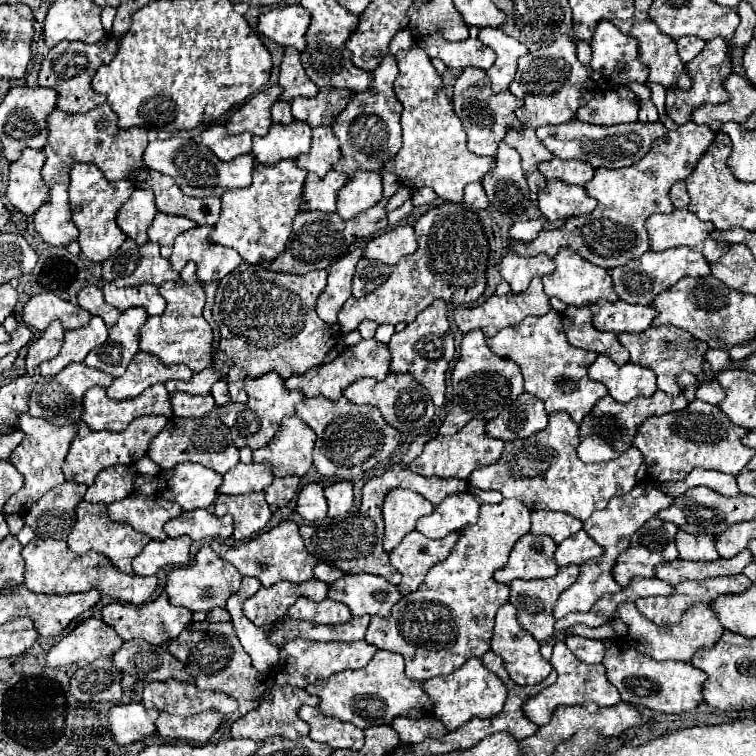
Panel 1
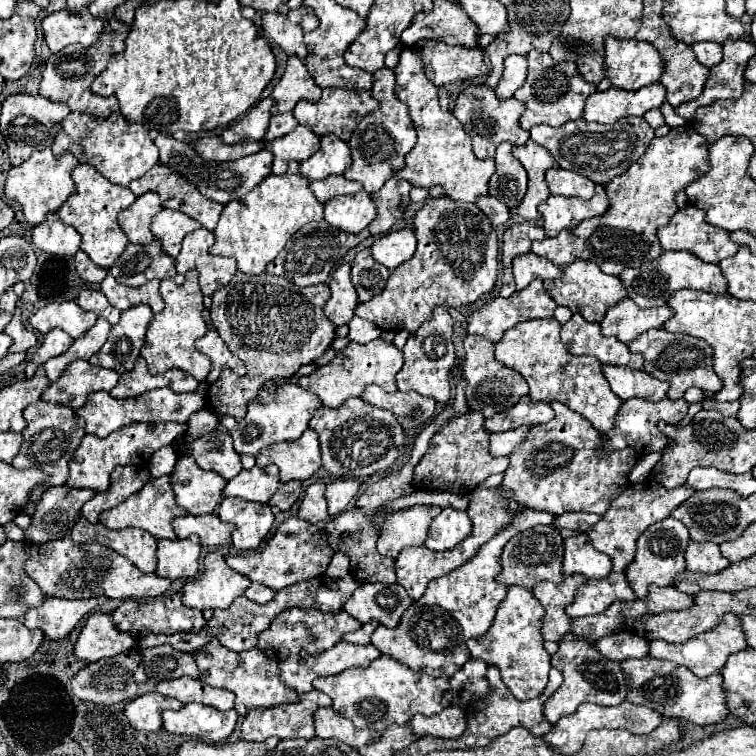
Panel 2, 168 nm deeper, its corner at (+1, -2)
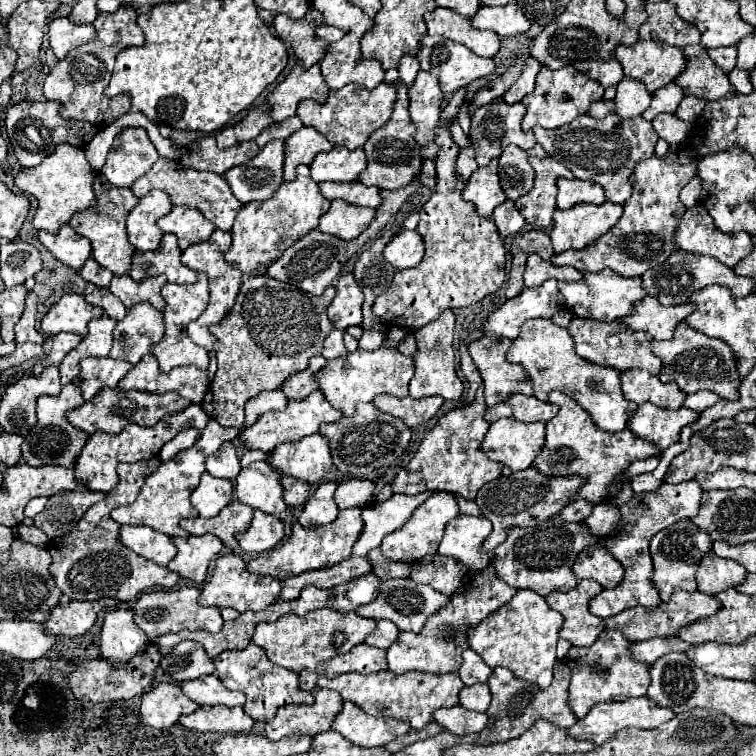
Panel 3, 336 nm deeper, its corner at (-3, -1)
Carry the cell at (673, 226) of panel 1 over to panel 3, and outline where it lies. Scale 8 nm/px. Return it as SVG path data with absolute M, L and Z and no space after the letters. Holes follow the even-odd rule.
M703 204L699 206L693 206L689 208L683 218L681 218L681 224L679 224L679 230L675 234L675 242L681 250L685 252L693 252L693 254L707 254L707 256L713 256L715 260L723 262L725 266L729 268L735 268L739 260L743 260L745 256L751 254L753 250L753 242L751 242L751 234L747 232L739 232L739 234L723 234L715 228L707 208L703 208Z

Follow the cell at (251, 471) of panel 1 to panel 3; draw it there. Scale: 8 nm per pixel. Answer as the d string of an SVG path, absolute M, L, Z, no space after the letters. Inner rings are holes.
M255 462L239 472L235 478L235 496L239 502L277 518L281 518L281 514L287 510L279 476L267 462Z

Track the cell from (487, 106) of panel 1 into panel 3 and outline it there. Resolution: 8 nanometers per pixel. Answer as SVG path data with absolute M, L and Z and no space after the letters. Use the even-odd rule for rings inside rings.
M493 100L491 104L479 108L475 112L475 116L471 118L471 132L469 132L469 138L471 138L471 144L475 146L475 158L477 158L477 164L479 166L487 166L487 162L491 162L493 158L499 158L503 148L509 146L509 144L515 144L523 150L527 148L533 148L535 146L535 138L533 138L533 132L523 132L521 130L521 120L525 116L525 108L523 104L507 104L503 100Z

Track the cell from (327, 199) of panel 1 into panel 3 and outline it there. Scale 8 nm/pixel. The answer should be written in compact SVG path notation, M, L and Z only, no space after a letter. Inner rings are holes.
M351 182L351 184L319 184L323 196L327 196L327 200L345 200L349 204L355 206L369 206L369 208L377 208L383 198L381 198L381 190L375 186L365 186L361 182Z

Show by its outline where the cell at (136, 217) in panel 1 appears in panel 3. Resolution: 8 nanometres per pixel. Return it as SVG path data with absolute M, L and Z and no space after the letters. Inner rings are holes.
M153 190L151 194L145 194L127 216L129 242L141 252L159 248L163 230L159 230L157 220L161 216L169 214L171 208L173 208L173 204L165 192Z

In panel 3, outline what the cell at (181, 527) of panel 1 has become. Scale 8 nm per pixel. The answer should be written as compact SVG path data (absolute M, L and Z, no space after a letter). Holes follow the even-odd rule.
M233 500L229 506L225 506L221 510L221 514L217 514L213 518L201 518L201 516L199 518L185 518L185 520L181 520L181 524L185 530L189 530L195 536L215 534L223 540L225 546L237 548L235 534L245 532L251 524L251 518L253 518L253 508Z

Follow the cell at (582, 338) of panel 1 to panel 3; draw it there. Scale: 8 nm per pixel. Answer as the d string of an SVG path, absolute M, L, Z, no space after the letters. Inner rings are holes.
M573 318L567 328L575 340L575 350L585 360L591 360L599 366L611 366L617 370L649 370L651 374L659 374L661 360L651 352L651 336L647 332L631 330L629 326L621 324L619 320L613 322L599 322L589 318Z

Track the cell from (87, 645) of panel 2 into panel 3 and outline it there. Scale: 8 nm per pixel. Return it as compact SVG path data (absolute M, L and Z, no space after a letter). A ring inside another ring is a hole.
M113 610L105 614L101 628L101 658L127 664L147 640L149 638L143 636L133 622L131 610Z

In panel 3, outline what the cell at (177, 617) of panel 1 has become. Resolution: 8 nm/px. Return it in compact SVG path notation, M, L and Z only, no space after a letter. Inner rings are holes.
M179 588L179 590L153 590L143 594L133 612L135 612L135 624L149 636L157 638L169 632L181 632L181 630L207 630L207 632L219 632L223 626L223 618L219 608L205 608L199 604L199 588Z

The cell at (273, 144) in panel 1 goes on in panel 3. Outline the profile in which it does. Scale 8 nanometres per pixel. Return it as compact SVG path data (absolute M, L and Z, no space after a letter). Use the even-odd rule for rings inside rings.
M303 126L299 132L295 132L293 136L289 136L285 140L285 174L283 178L287 182L295 180L295 168L299 164L311 164L313 158L321 152L329 152L333 148L333 144L319 134L315 128L307 128Z

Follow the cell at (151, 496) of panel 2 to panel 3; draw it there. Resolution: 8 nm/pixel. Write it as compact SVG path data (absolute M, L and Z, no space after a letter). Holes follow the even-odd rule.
M209 420L205 430L201 432L201 438L187 450L181 450L173 460L163 462L157 472L145 478L145 484L137 496L137 500L129 506L119 506L111 512L111 518L119 524L145 524L153 530L159 530L167 536L189 536L187 530L179 526L183 518L197 518L199 512L191 506L191 490L199 484L201 474L205 472L205 460L207 456L215 454L219 446L227 440L235 440L239 436L239 428L223 428L219 422Z

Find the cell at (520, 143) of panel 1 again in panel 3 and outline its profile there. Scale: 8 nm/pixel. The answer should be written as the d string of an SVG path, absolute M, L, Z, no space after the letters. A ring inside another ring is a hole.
M551 156L545 160L531 158L531 166L535 170L535 186L531 192L517 198L515 206L533 228L549 228L553 224L553 212L557 210L557 180L575 176Z

